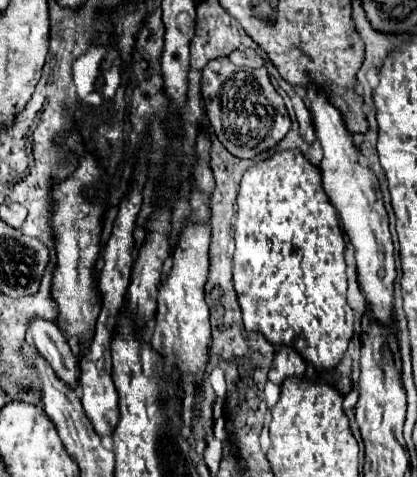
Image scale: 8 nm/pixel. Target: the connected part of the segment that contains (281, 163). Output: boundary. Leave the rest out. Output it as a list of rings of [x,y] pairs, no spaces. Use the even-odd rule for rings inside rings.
[[[300,150],[276,152],[272,158],[248,168],[238,190],[234,242],[234,288],[246,332],[260,332],[272,346],[294,348],[318,372],[332,370],[350,344],[354,312],[346,298],[348,278],[340,220],[322,188],[320,168],[310,164]]]

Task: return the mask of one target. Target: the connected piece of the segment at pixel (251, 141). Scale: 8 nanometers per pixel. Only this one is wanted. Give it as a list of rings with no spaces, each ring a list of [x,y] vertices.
[[[238,48],[228,58],[212,60],[204,68],[202,74],[204,108],[214,128],[214,134],[232,156],[256,158],[262,152],[274,148],[288,134],[292,122],[286,112],[282,96],[274,90],[266,68],[262,68],[264,66],[262,56],[256,54],[252,48]]]

